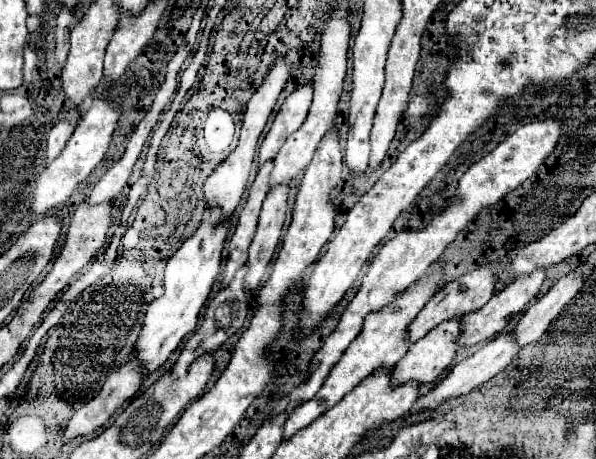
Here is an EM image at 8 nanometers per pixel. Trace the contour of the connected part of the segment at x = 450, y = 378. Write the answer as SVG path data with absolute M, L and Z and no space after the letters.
M501 333L501 335L497 335L495 339L491 339L489 343L485 343L479 351L475 351L471 357L461 359L459 363L455 363L455 367L453 367L429 393L421 395L421 397L415 401L415 405L411 407L409 415L417 415L417 413L427 411L427 409L431 409L431 411L433 411L433 409L439 409L443 401L455 399L455 397L463 397L463 395L471 393L473 389L481 387L485 381L493 379L499 371L503 371L503 369L517 357L517 351L519 351L519 349L515 349L515 345L511 345L511 333Z

